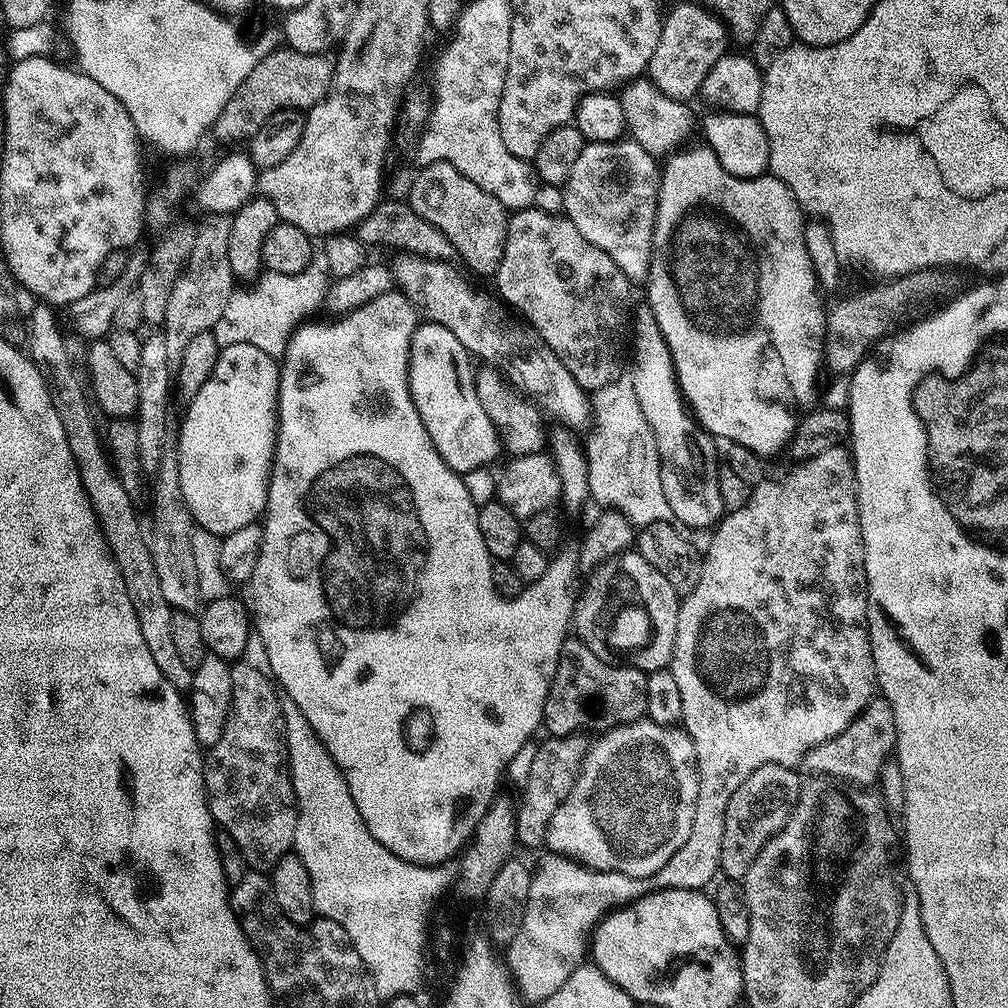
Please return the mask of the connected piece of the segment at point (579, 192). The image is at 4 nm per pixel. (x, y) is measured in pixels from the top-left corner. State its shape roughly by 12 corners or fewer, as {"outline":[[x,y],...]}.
{"outline":[[631,138],[585,143],[563,215],[647,281],[661,173]]}

